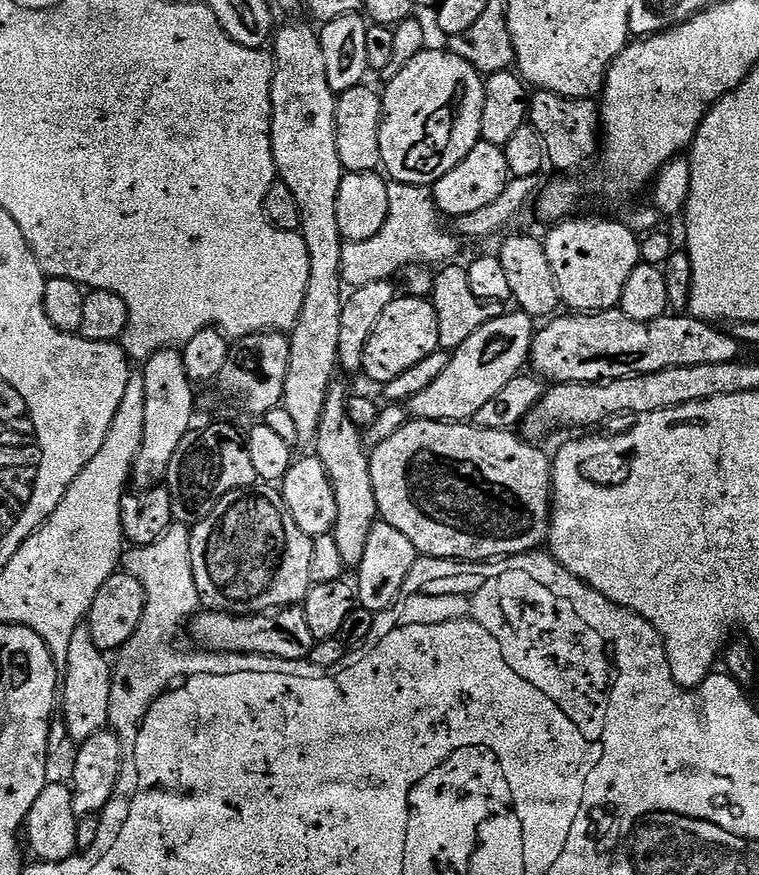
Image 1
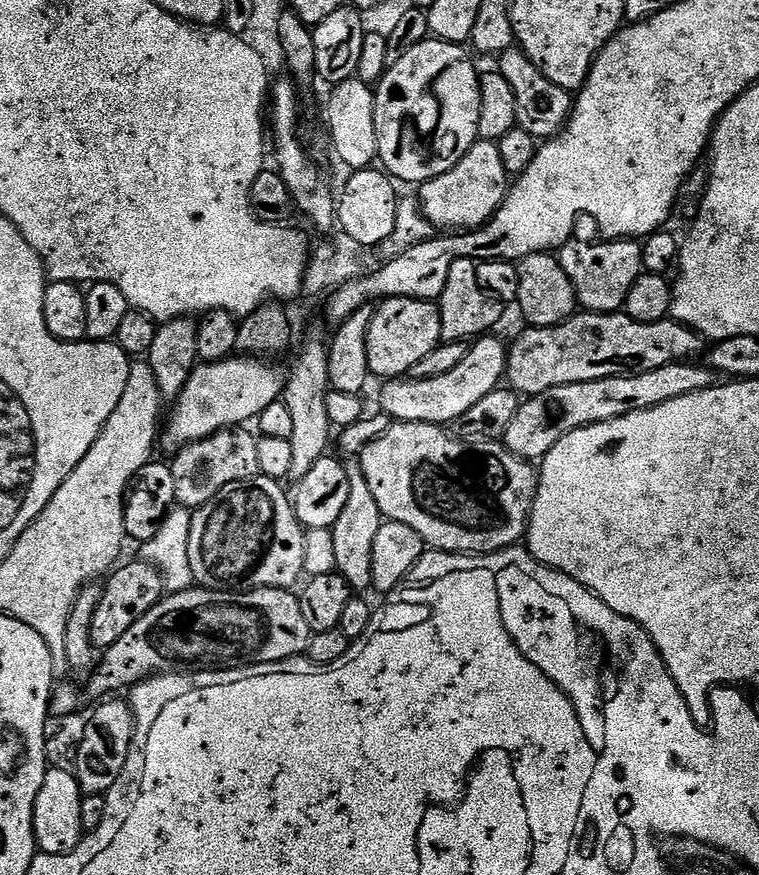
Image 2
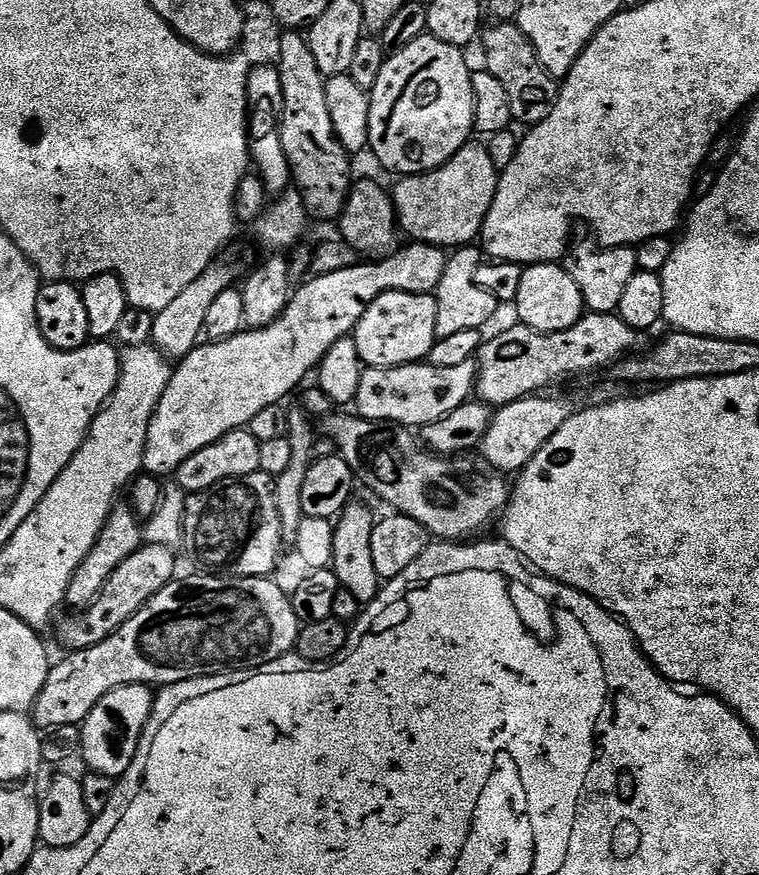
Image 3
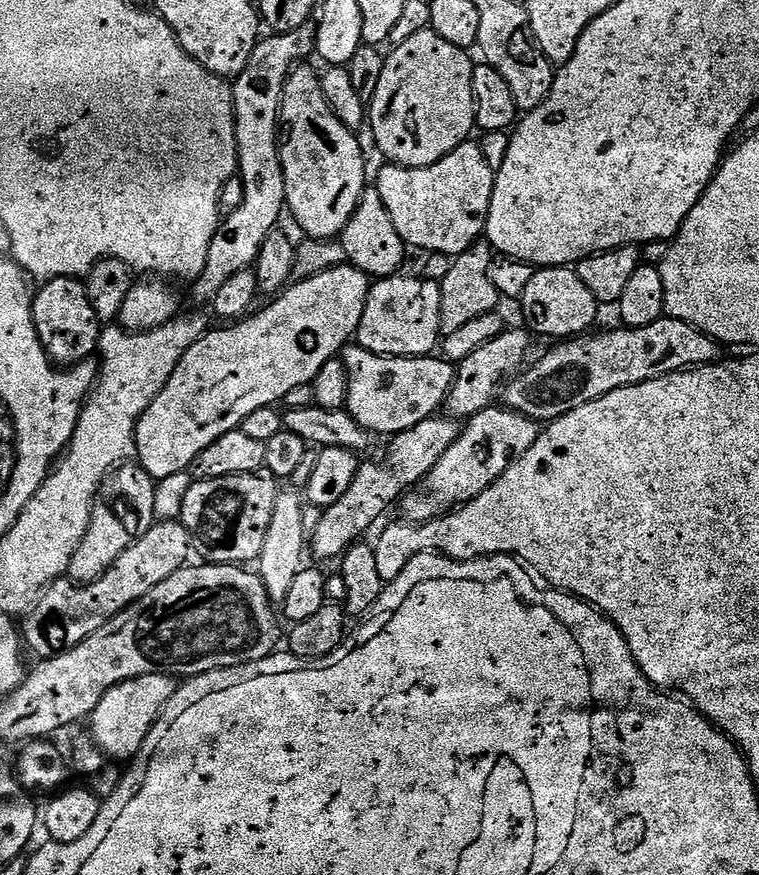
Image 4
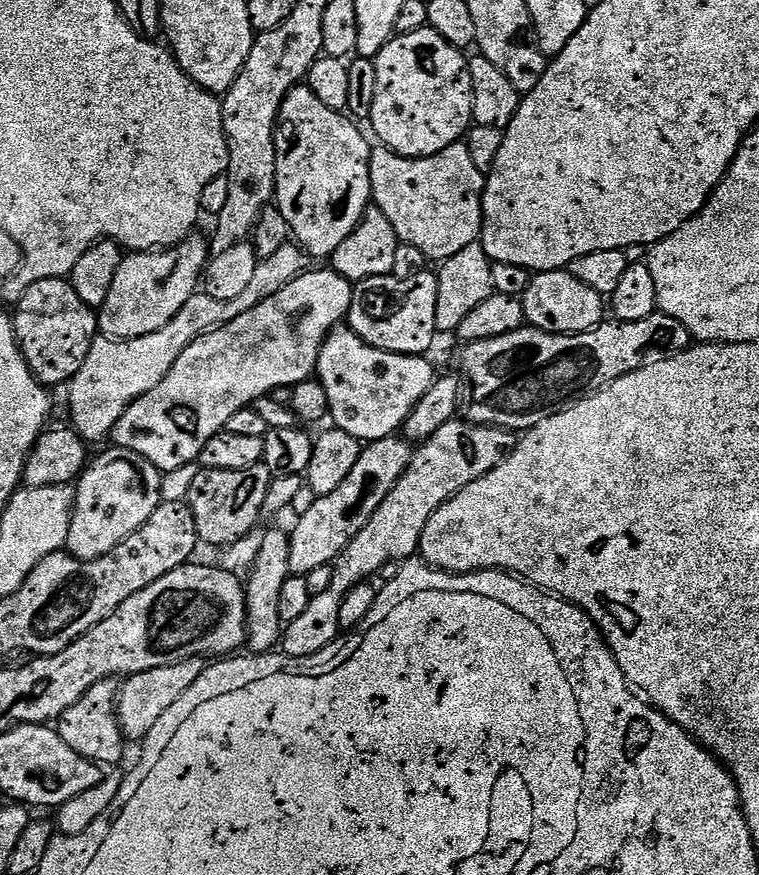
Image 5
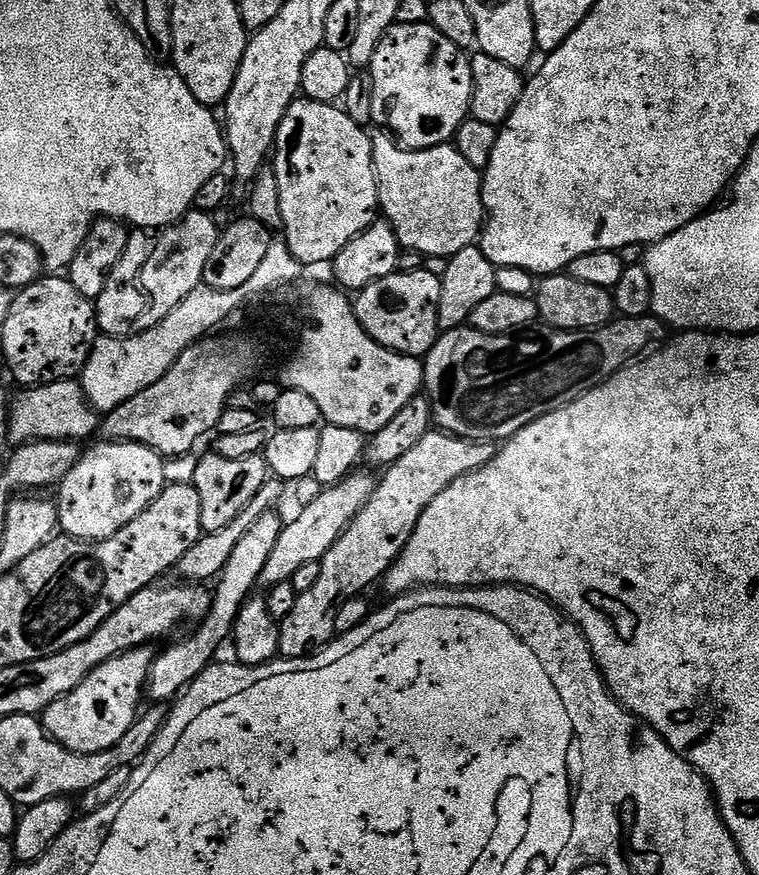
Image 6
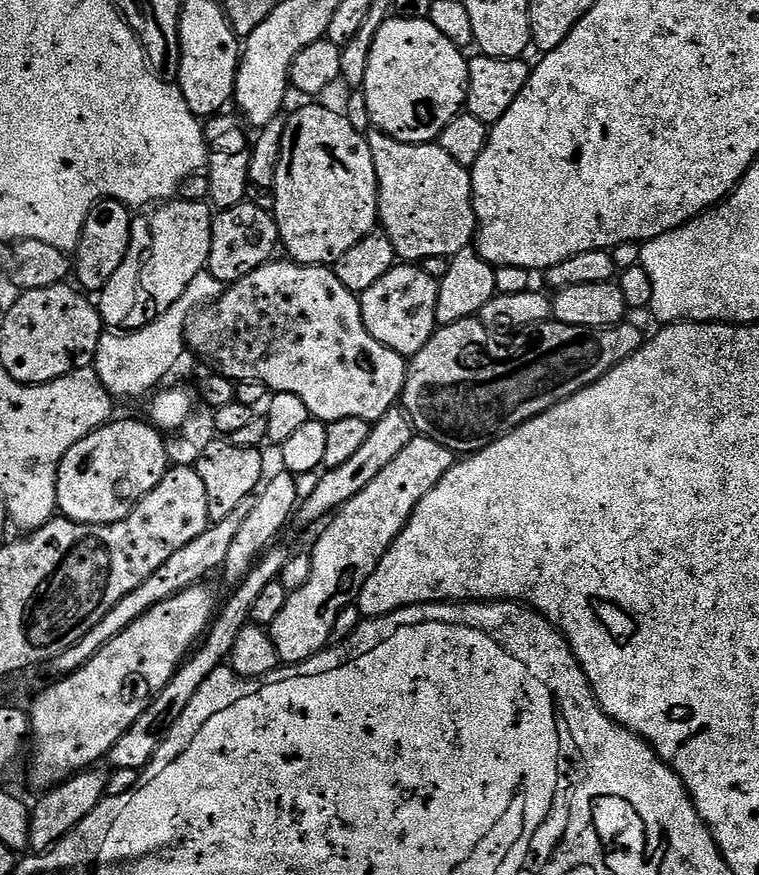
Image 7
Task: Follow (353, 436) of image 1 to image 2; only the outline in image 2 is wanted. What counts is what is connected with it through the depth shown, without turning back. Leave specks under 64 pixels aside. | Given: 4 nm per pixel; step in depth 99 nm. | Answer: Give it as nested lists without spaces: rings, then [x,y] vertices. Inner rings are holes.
[[[359,463],[347,465],[350,478],[350,498],[346,498],[346,507],[338,522],[331,528],[334,534],[334,562],[336,571],[346,578],[353,593],[369,591],[374,578],[374,542],[380,536],[382,517],[378,510],[378,502],[374,502],[374,494],[370,494],[370,486],[366,486],[366,478],[362,474]]]

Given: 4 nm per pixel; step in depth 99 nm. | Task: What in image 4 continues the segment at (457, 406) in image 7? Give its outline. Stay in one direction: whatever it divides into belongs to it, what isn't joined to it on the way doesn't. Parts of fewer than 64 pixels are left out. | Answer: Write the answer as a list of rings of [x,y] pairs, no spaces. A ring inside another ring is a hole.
[[[662,318],[658,322],[650,322],[650,326],[641,328],[616,326],[613,332],[600,332],[597,336],[592,335],[588,334],[583,338],[572,338],[567,342],[557,343],[560,345],[550,349],[537,364],[529,363],[523,371],[513,375],[502,388],[503,407],[509,408],[512,412],[521,412],[537,422],[551,422],[566,415],[570,410],[578,406],[586,406],[586,402],[594,402],[619,388],[641,384],[671,372],[682,372],[686,368],[719,364],[722,359],[720,341],[698,331],[686,322],[671,318]]]

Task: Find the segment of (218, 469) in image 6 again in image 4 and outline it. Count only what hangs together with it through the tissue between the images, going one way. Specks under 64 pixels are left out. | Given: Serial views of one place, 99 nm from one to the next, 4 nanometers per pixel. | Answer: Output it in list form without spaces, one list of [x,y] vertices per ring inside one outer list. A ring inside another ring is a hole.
[[[267,470],[234,474],[226,478],[193,479],[190,490],[186,490],[186,498],[182,498],[182,510],[178,519],[190,534],[195,555],[200,555],[199,559],[209,564],[248,566],[251,560],[252,563],[259,561],[262,546],[266,542],[266,530],[270,526],[270,514],[274,514],[277,491],[278,481]]]

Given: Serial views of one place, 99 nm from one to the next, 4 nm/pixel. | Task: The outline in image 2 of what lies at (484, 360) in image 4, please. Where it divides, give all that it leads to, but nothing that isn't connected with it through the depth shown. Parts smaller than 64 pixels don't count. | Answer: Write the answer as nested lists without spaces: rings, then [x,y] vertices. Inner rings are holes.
[[[577,311],[568,320],[549,328],[525,327],[525,332],[508,348],[506,384],[527,398],[554,386],[594,382],[598,378],[633,376],[658,366],[687,361],[700,348],[701,337],[677,320],[665,318],[657,324],[634,322],[618,312]]]

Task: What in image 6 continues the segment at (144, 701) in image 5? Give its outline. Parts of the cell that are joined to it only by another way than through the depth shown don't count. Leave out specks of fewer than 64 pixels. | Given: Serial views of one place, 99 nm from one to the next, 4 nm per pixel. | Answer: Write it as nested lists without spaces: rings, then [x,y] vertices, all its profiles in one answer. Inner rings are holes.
[[[270,511],[262,518],[258,518],[258,523],[246,533],[246,538],[242,538],[242,542],[238,542],[234,554],[230,554],[230,562],[226,562],[226,566],[220,571],[219,577],[215,581],[212,606],[204,623],[193,631],[196,633],[189,640],[184,640],[181,644],[166,649],[161,656],[159,653],[153,659],[146,689],[149,701],[175,701],[184,689],[189,684],[193,684],[206,671],[209,664],[217,659],[216,651],[231,637],[232,627],[236,625],[236,619],[242,606],[255,593],[252,591],[257,591],[262,569],[266,567],[266,562],[274,551],[274,545],[278,543],[278,534],[285,526],[285,521],[279,520],[276,515],[275,511]]]

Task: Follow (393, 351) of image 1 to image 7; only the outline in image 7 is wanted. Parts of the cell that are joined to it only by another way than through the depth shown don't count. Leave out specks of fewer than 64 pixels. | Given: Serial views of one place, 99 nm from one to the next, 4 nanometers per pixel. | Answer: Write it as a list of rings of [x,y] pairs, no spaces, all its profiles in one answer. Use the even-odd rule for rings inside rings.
[[[397,266],[391,268],[370,290],[359,293],[362,322],[368,333],[382,346],[411,358],[430,342],[436,323],[436,303],[440,289],[437,277],[423,272],[420,266]]]

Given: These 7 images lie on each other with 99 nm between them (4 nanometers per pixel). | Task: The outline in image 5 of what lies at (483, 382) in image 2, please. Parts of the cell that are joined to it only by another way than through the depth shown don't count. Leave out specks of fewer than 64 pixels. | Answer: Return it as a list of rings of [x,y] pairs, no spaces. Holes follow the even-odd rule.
[[[347,326],[333,328],[326,338],[315,375],[326,390],[331,423],[362,442],[397,435],[414,406],[422,402],[422,394],[438,379],[428,358],[372,348]]]

